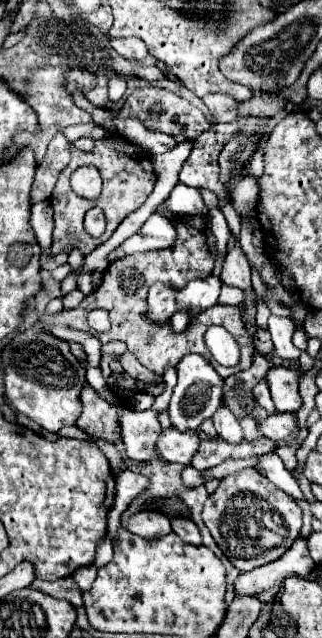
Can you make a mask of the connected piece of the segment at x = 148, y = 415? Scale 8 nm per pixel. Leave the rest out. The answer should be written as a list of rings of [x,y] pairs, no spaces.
[[[167,369],[163,373],[165,390],[147,411],[121,411],[119,413],[119,425],[121,425],[121,441],[125,445],[125,455],[131,461],[147,461],[157,457],[155,441],[161,435],[161,425],[157,421],[157,415],[161,409],[165,409],[170,403],[177,381],[175,369]]]

